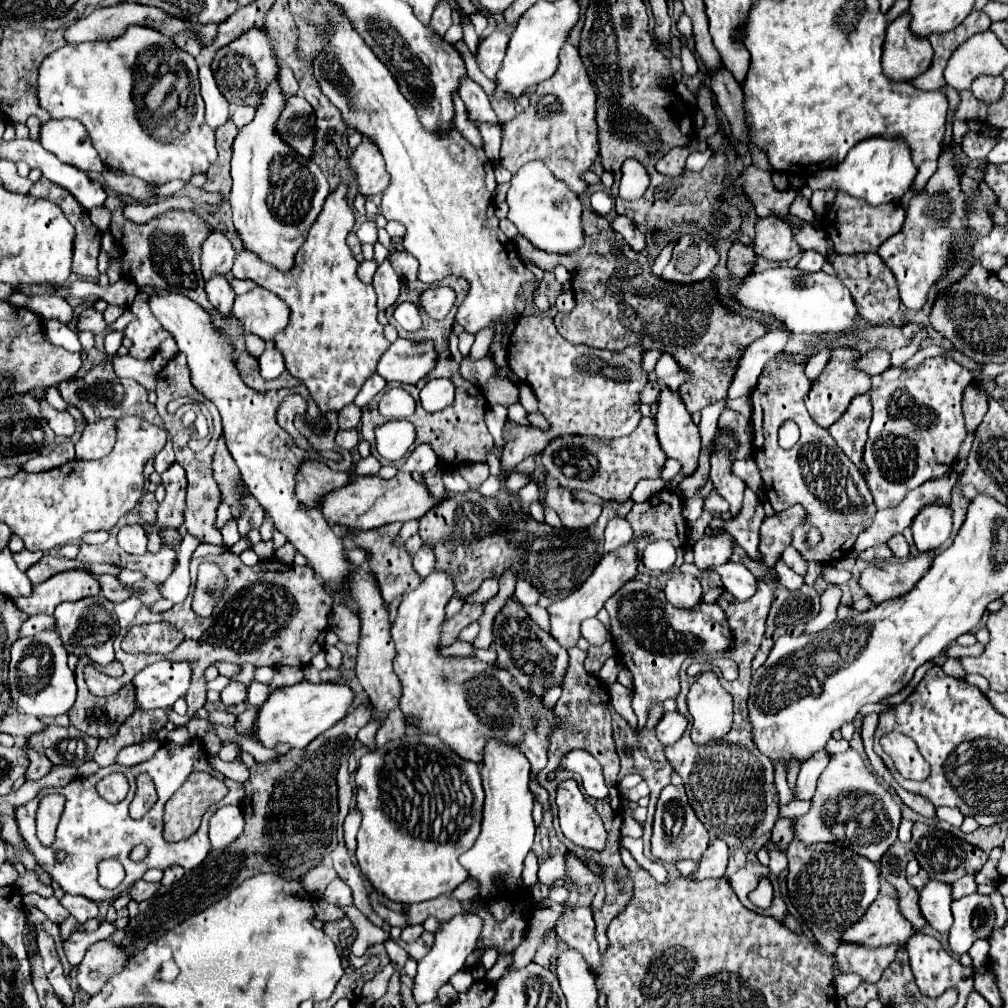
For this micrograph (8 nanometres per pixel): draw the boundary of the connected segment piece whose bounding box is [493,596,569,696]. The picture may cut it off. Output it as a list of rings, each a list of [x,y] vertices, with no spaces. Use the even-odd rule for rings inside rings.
[[[515,596],[509,598],[509,602],[499,610],[493,622],[493,636],[495,636],[495,652],[497,652],[497,664],[501,668],[507,668],[511,676],[517,680],[517,684],[535,696],[545,694],[553,684],[563,682],[563,674],[567,668],[567,650],[553,640],[551,634],[541,630],[531,616],[525,612],[525,608],[515,600]]]

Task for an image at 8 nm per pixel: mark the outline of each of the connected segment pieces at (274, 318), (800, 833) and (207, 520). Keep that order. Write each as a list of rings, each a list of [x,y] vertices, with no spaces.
[[[261,286],[237,296],[233,312],[243,324],[245,332],[257,334],[267,342],[273,342],[273,336],[283,332],[289,324],[289,306],[279,296]]]
[[[851,748],[845,754],[829,756],[829,764],[817,780],[811,802],[811,810],[805,816],[795,818],[795,838],[807,846],[813,842],[841,842],[845,848],[879,862],[897,840],[901,810],[865,766],[865,760]]]
[[[216,425],[213,429],[211,442],[203,452],[187,452],[181,446],[175,450],[175,456],[177,456],[177,462],[185,468],[187,482],[189,482],[189,486],[187,486],[187,510],[185,510],[185,526],[189,530],[189,534],[193,534],[209,544],[223,544],[221,532],[215,528],[215,510],[221,504],[221,492],[219,492],[219,486],[213,478],[213,452],[215,452],[217,440],[222,436],[223,430],[222,425]]]

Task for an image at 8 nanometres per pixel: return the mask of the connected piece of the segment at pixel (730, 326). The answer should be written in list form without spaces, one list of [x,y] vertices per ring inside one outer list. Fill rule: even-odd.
[[[593,210],[583,212],[581,224],[583,224],[585,244],[577,252],[567,252],[567,254],[541,252],[539,248],[533,248],[533,244],[529,244],[529,240],[525,240],[521,234],[513,238],[521,258],[531,260],[541,270],[553,270],[555,266],[565,266],[571,274],[571,290],[575,294],[575,308],[569,314],[561,316],[559,320],[557,316],[553,318],[561,336],[565,336],[565,340],[573,344],[589,344],[599,350],[623,350],[629,344],[641,344],[641,348],[647,348],[647,350],[669,352],[679,362],[679,366],[689,374],[687,384],[681,384],[681,390],[679,390],[679,396],[689,412],[701,410],[703,406],[725,398],[741,354],[751,342],[765,336],[769,332],[769,326],[761,320],[731,312],[719,300],[717,282],[711,276],[697,284],[669,284],[669,280],[655,276],[651,272],[651,264],[647,256],[633,252],[629,244],[625,244],[623,236],[613,232],[609,220],[605,220],[603,216],[597,216]]]

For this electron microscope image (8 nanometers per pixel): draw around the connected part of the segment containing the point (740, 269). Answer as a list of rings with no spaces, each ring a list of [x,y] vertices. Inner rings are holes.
[[[733,242],[729,248],[729,258],[727,258],[727,268],[735,276],[747,276],[755,264],[755,252],[751,246],[745,246],[741,242]]]

